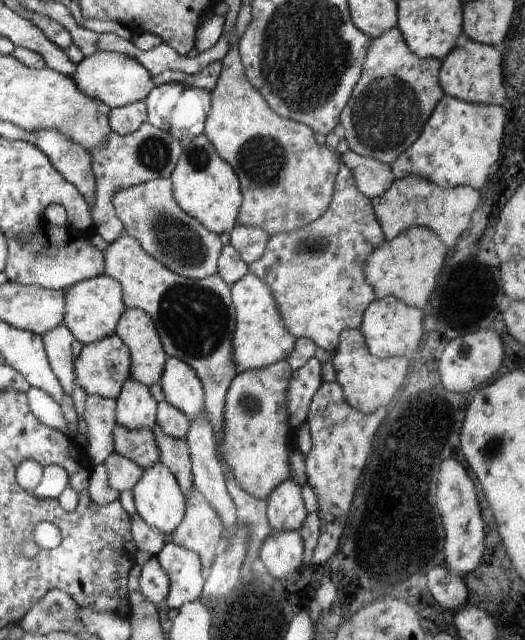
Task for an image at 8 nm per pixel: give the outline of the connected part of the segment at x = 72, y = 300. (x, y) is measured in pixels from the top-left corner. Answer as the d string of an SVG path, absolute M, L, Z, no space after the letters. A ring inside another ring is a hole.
M95 276L68 287L65 292L65 313L63 324L73 334L77 342L84 346L113 334L121 313L126 308L123 303L122 287L112 277Z

